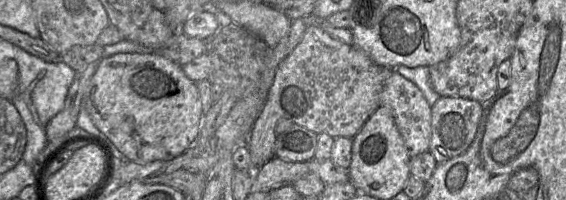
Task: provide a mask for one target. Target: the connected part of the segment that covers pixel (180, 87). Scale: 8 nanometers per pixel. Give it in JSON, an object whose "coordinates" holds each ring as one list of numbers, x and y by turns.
{"coordinates":[[119,53,110,57,104,57,98,62,98,67,91,78,82,99,82,106,88,112,94,125,107,137,118,149,124,160,138,164,146,164,154,161,169,161,185,153,195,142,203,121,204,111,200,100,196,83,190,80,184,73,182,66,163,57,159,53]]}

